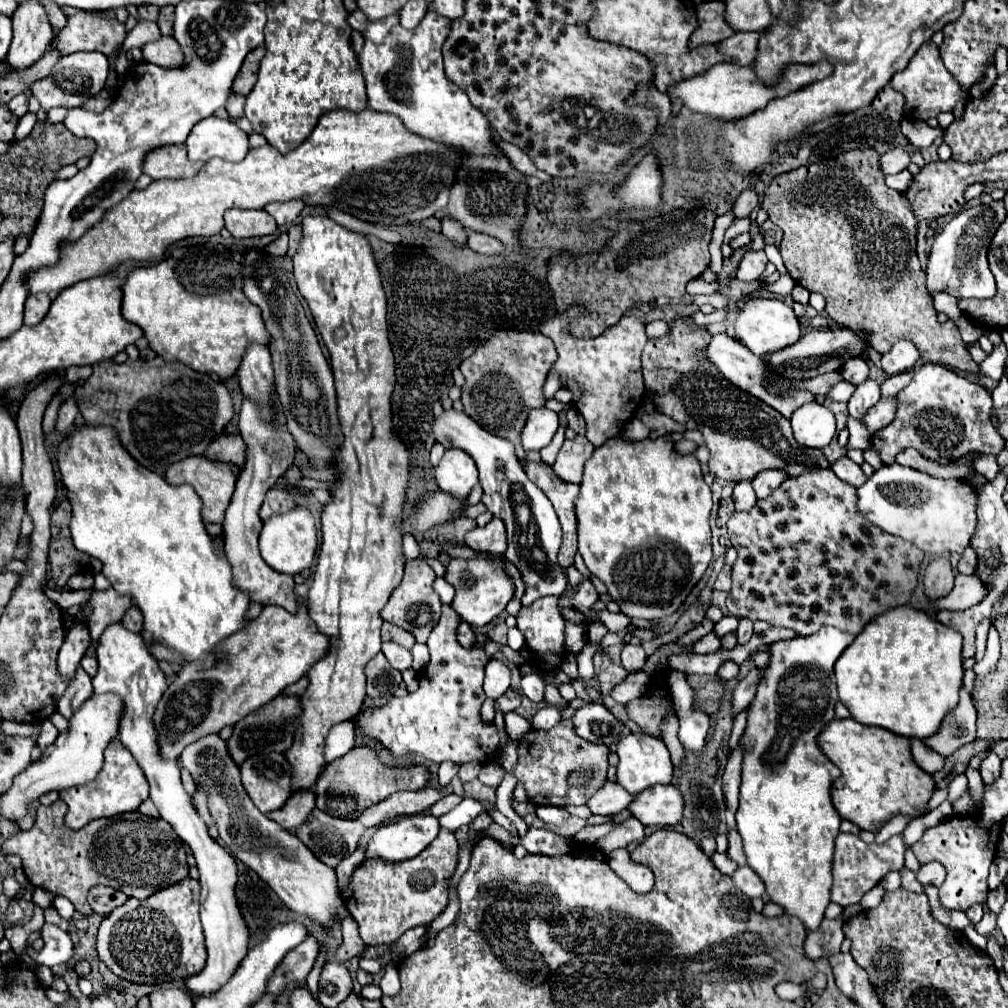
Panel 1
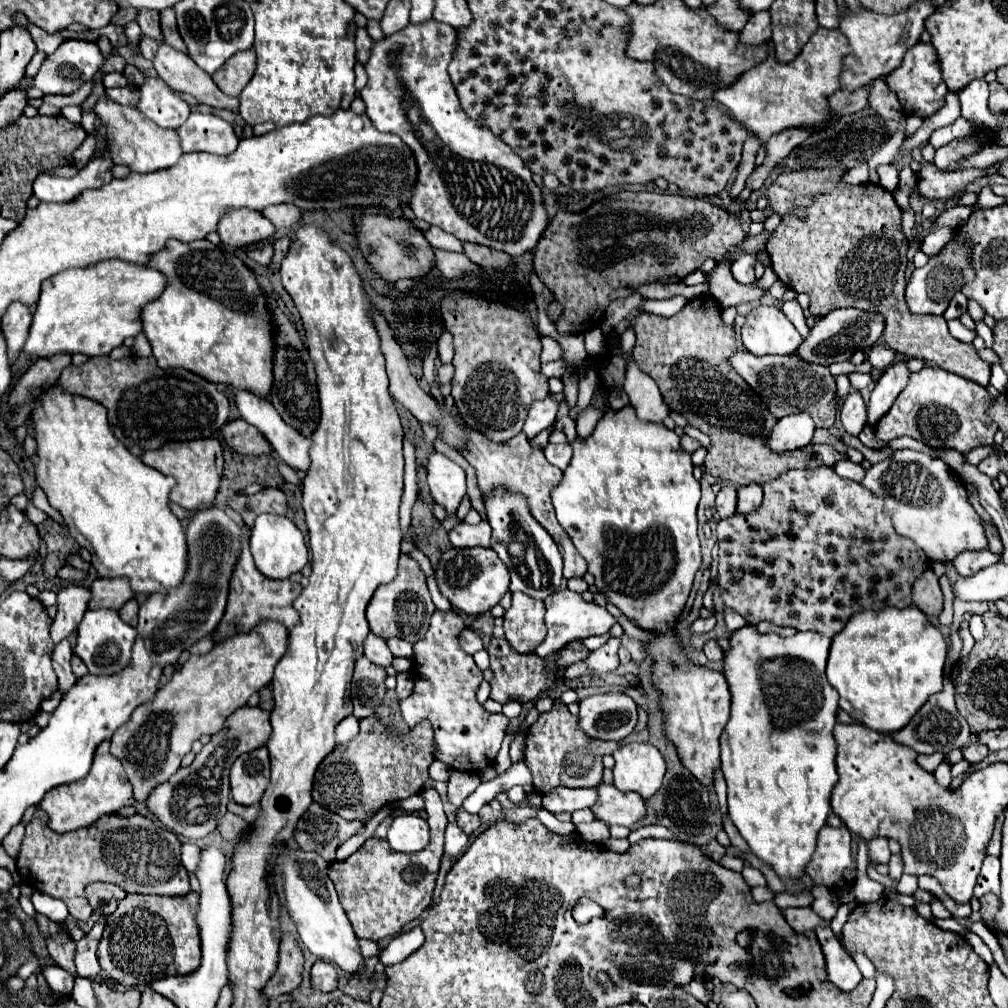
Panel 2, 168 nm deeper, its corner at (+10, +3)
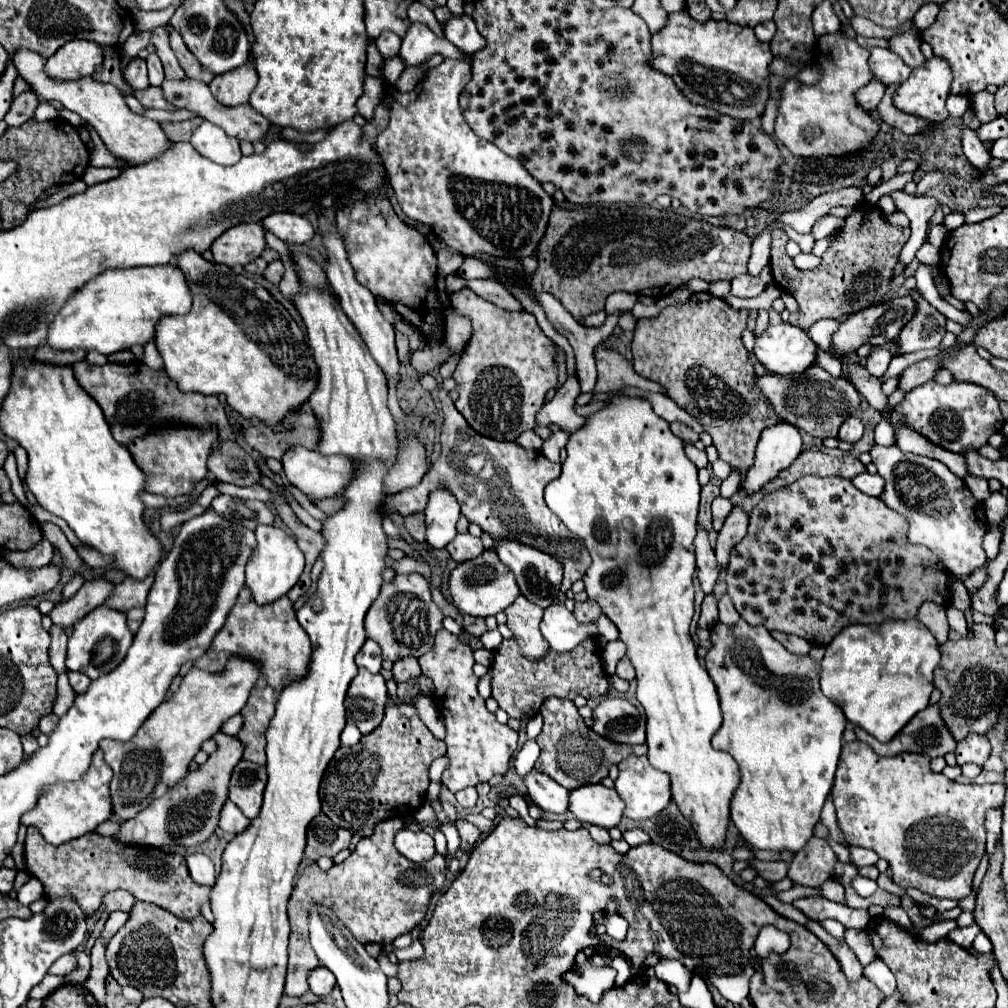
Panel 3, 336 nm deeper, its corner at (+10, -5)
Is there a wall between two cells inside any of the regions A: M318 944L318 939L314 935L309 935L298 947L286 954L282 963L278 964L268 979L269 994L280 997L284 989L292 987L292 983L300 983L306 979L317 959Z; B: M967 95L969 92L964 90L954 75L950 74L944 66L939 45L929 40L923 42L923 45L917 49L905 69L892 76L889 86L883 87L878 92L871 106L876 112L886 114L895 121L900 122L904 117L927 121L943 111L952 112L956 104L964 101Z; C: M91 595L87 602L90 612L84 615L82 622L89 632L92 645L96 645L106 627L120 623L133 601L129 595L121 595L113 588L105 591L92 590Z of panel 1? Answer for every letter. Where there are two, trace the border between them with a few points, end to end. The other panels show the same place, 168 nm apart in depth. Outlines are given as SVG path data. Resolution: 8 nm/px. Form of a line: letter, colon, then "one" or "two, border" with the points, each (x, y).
A: one
B: two, border (889, 86), (892, 86), (903, 97), (902, 114), (904, 116)
C: one

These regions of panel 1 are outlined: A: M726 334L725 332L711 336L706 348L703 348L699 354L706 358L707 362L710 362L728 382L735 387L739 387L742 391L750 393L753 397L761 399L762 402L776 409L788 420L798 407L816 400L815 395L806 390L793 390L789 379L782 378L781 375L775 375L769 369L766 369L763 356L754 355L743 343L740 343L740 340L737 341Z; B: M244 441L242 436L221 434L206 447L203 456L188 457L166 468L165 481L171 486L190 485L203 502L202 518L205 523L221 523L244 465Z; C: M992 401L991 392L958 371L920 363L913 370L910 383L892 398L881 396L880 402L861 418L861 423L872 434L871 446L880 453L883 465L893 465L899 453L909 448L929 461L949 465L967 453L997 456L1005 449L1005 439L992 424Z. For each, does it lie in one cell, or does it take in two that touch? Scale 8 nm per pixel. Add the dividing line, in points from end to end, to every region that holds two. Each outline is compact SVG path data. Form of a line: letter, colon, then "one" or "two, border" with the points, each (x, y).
A: one
B: two, border (203, 456), (212, 461), (233, 463), (240, 468)
C: two, border (895, 396), (896, 412), (893, 418), (872, 435)

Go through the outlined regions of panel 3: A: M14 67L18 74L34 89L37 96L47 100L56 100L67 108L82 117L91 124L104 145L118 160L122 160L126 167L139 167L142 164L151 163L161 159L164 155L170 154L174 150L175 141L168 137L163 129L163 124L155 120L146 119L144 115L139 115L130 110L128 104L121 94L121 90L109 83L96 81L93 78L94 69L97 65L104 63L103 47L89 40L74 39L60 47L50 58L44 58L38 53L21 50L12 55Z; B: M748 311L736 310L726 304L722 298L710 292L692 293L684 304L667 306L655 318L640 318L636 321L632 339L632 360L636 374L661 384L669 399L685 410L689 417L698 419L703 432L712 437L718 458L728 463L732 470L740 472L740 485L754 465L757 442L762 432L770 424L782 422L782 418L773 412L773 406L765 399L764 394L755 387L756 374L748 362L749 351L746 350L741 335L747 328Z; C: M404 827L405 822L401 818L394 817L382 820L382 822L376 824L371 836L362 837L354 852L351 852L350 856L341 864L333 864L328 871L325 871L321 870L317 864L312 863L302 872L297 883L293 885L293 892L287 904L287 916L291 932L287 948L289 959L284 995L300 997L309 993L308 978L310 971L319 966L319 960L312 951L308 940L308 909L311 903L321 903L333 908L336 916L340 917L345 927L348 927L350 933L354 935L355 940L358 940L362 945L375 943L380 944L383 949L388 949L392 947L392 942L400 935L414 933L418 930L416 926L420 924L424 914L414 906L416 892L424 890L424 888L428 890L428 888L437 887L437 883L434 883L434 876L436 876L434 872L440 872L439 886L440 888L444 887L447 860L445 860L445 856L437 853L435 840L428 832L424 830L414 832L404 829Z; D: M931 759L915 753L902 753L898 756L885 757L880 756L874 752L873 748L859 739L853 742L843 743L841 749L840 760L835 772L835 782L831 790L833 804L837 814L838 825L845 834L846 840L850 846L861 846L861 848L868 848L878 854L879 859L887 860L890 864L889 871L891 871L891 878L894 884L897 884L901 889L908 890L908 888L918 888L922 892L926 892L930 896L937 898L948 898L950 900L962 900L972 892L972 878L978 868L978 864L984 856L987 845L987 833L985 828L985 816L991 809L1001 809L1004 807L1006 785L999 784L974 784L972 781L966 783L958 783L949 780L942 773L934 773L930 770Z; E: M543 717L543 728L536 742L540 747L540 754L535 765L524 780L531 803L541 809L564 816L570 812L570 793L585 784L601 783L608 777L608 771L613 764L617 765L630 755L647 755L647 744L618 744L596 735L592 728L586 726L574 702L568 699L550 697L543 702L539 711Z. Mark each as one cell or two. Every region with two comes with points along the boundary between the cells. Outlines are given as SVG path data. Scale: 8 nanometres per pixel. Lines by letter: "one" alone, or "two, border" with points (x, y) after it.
A: two, border (47, 59), (43, 65), (44, 72), (58, 81), (69, 82), (85, 74), (92, 75)
B: one
C: two, border (403, 829), (395, 835), (394, 847), (406, 858), (424, 863), (436, 853)
D: one
E: two, border (535, 769), (549, 776), (568, 791)

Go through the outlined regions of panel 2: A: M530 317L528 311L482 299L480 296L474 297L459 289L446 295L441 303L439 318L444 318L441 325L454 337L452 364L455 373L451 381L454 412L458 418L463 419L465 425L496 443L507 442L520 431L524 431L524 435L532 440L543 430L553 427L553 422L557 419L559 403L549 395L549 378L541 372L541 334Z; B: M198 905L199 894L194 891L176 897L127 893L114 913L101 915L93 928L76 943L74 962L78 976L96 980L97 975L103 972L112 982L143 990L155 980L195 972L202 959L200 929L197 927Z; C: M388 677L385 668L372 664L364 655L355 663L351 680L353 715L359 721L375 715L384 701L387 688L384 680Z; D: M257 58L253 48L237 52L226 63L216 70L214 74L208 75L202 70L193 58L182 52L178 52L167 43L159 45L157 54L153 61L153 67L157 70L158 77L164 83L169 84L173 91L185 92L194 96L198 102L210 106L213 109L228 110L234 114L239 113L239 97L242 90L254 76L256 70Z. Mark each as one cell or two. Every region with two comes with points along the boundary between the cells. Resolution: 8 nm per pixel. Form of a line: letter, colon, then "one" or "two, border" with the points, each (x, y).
A: two, border (549, 395), (542, 399), (537, 399), (529, 407), (523, 421), (523, 430)
B: two, border (107, 915), (96, 953), (102, 971)
C: one
D: two, border (211, 75), (213, 81), (225, 93), (238, 97)

